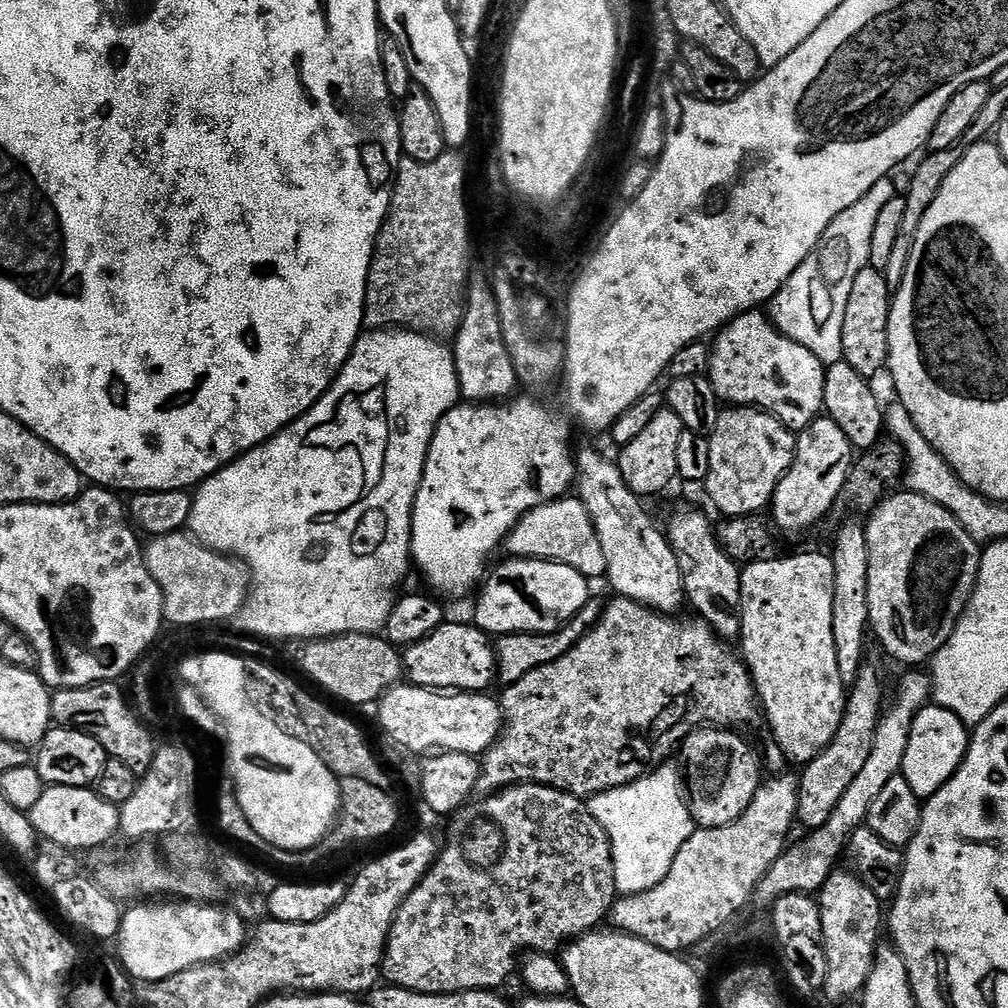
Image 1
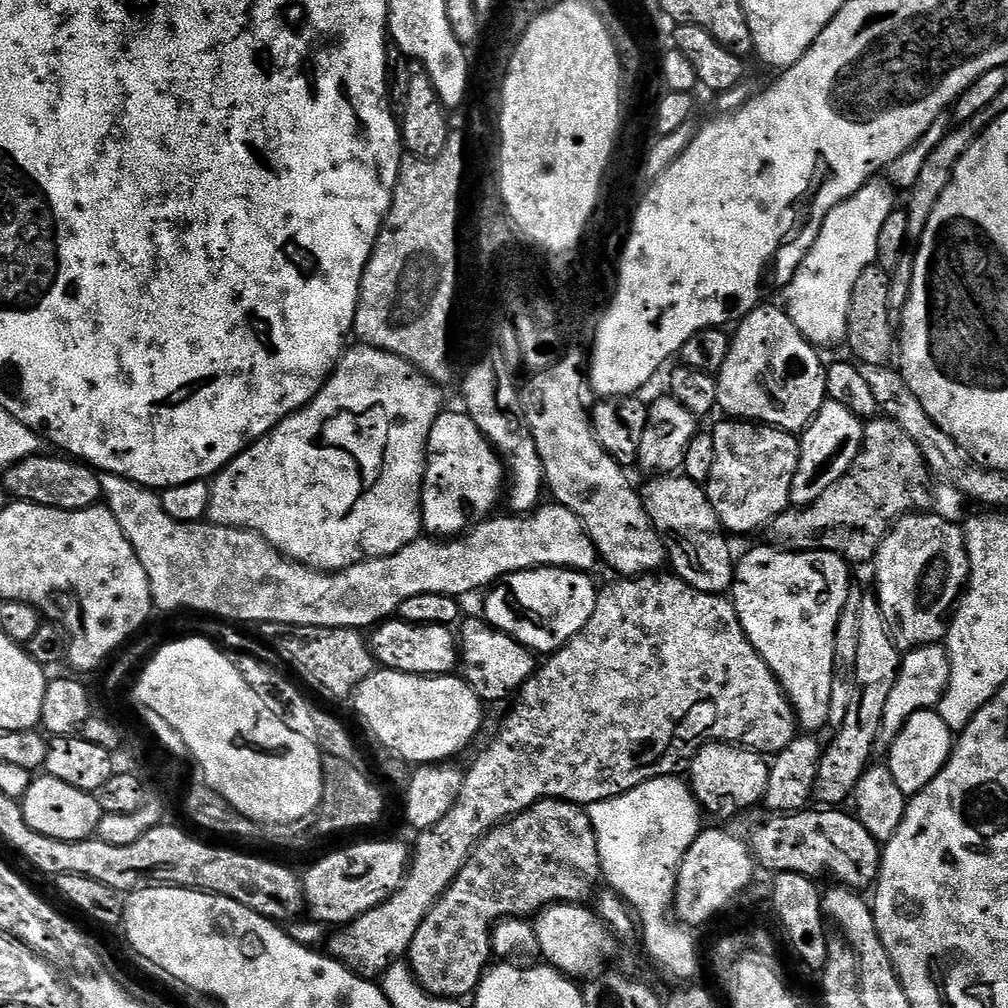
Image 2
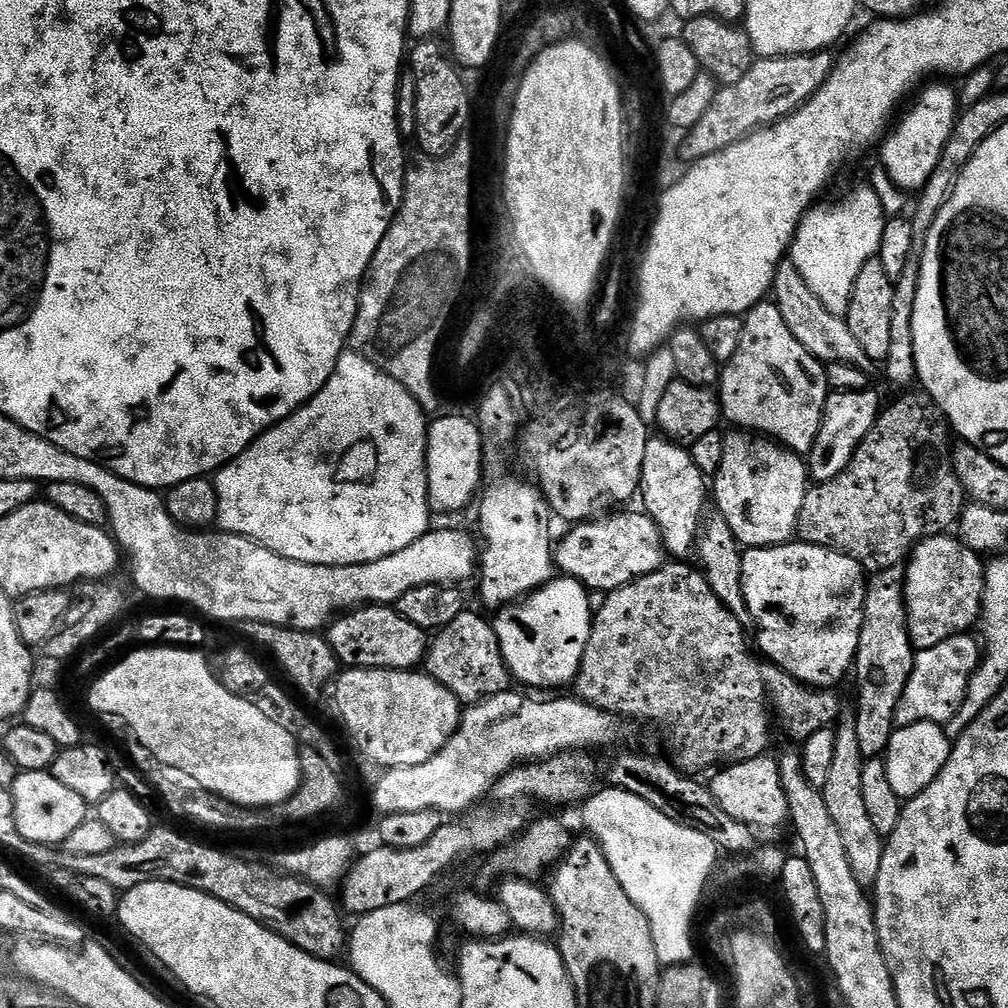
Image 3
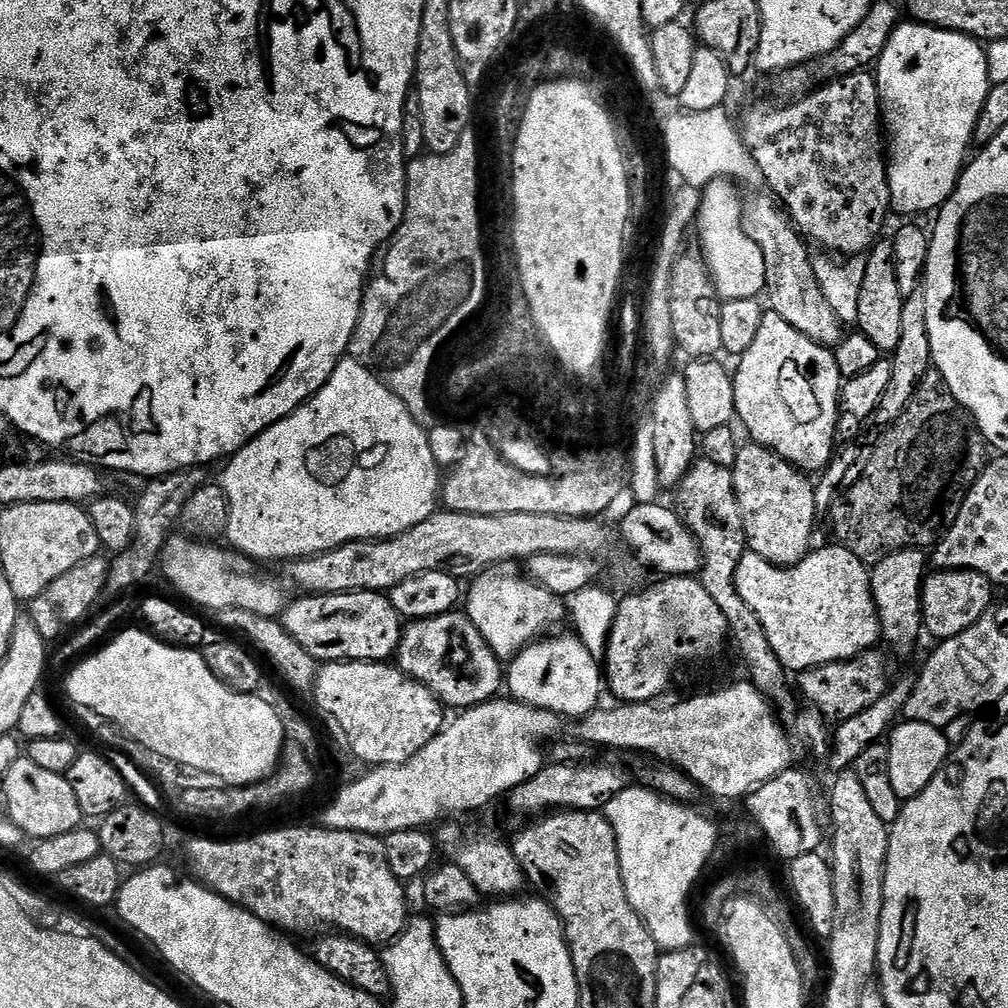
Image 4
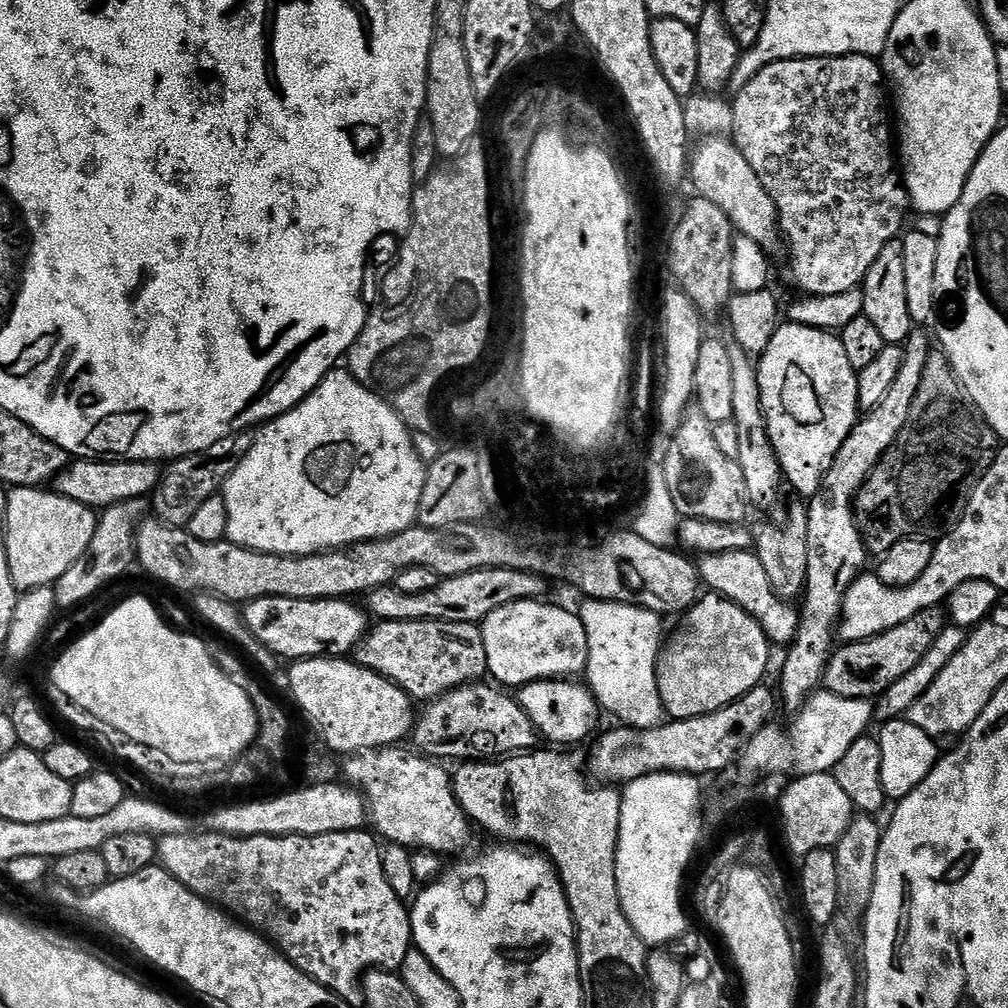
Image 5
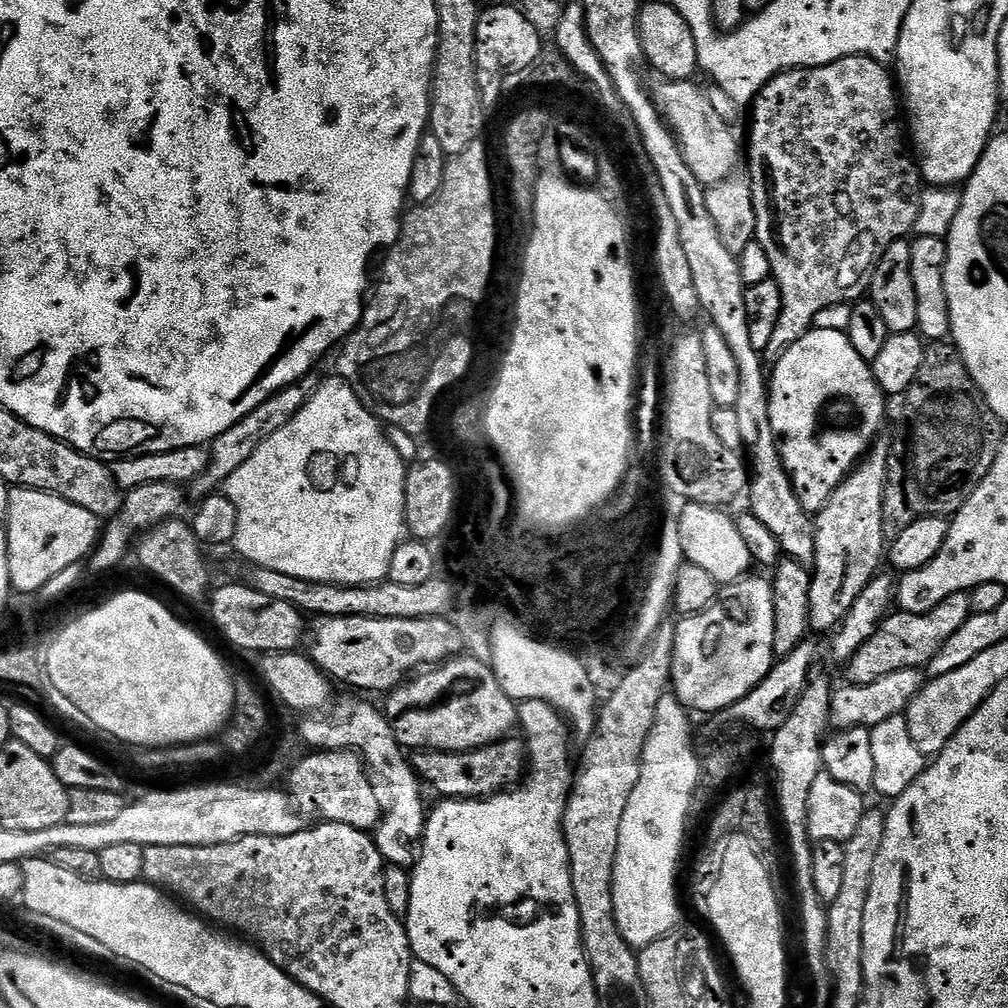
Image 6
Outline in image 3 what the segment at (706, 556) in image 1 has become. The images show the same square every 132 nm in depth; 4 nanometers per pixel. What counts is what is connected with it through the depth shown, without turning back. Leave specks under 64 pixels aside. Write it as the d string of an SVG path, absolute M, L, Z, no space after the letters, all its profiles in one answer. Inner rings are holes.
M667 438L649 439L646 458L642 461L642 482L638 493L644 499L643 511L658 526L664 539L667 555L672 558L688 558L693 555L700 526L705 519L704 499L709 499L710 488L698 466L694 466L691 451L685 445Z

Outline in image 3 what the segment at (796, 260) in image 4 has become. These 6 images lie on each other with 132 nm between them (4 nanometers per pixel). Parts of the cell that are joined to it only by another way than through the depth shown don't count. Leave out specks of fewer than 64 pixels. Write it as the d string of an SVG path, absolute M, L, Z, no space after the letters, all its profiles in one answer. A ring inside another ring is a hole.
M785 258L780 261L774 282L772 283L771 299L774 301L776 309L782 314L782 322L790 326L790 334L815 360L830 364L849 364L855 368L861 368L863 372L871 373L874 368L874 361L868 357L866 350L855 340L853 332L850 331L847 319L842 316L835 316L822 302L818 302L818 294L806 286L806 278L798 272L798 266L794 266L791 259Z

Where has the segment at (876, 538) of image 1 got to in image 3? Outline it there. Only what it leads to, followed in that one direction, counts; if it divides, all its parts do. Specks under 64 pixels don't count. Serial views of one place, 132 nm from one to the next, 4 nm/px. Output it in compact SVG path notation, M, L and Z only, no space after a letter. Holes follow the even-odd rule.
M952 534L931 536L912 549L904 568L904 601L913 649L938 646L938 642L946 642L946 638L965 635L977 627L980 610L984 607L985 567L981 553L970 550Z

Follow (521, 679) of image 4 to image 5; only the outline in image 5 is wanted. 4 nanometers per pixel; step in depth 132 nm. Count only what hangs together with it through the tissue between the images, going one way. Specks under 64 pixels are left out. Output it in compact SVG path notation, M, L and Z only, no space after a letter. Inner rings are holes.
M568 678L536 680L533 684L525 684L519 689L518 699L522 710L526 710L541 737L545 741L553 740L556 743L553 745L576 746L572 744L578 743L579 740L587 741L597 731L596 719L600 716L599 710L596 709L598 701L583 683L580 683L581 685L576 683L580 682L573 682Z

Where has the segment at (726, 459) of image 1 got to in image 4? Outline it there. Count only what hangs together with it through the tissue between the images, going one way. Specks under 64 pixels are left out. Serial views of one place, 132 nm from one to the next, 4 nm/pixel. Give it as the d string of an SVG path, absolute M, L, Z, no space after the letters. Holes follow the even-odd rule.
M755 442L741 443L731 470L734 494L738 494L738 506L742 510L748 551L780 568L789 568L803 560L813 547L812 531L816 528L818 515L813 481L808 481L811 479L789 460L783 460L777 452Z

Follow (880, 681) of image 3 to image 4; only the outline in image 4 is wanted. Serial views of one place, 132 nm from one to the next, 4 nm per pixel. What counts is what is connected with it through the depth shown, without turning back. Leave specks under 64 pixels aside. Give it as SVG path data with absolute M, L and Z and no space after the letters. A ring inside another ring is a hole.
M903 548L877 564L871 565L872 601L880 616L880 634L883 643L889 644L896 652L908 652L922 636L922 617L920 614L920 591L924 588L926 575L926 556L921 549Z

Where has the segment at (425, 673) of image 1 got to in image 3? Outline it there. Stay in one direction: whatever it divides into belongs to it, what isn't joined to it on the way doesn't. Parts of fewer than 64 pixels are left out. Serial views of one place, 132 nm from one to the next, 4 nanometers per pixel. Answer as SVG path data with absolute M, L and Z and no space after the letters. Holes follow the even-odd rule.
M370 604L337 615L327 625L326 639L345 669L393 668L396 672L419 669L425 663L430 643L424 629L406 622L395 607L387 604Z

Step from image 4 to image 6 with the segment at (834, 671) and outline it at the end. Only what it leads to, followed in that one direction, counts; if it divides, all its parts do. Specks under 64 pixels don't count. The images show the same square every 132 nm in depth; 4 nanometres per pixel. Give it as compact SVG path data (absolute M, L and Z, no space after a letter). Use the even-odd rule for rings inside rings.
M966 592L950 594L946 602L942 602L933 612L926 614L893 611L875 635L858 649L852 660L848 661L847 679L854 684L869 684L903 668L923 669L932 661L934 654L938 654L942 646L946 646L946 640L956 631L962 630L962 622L969 620L972 614L972 597Z

